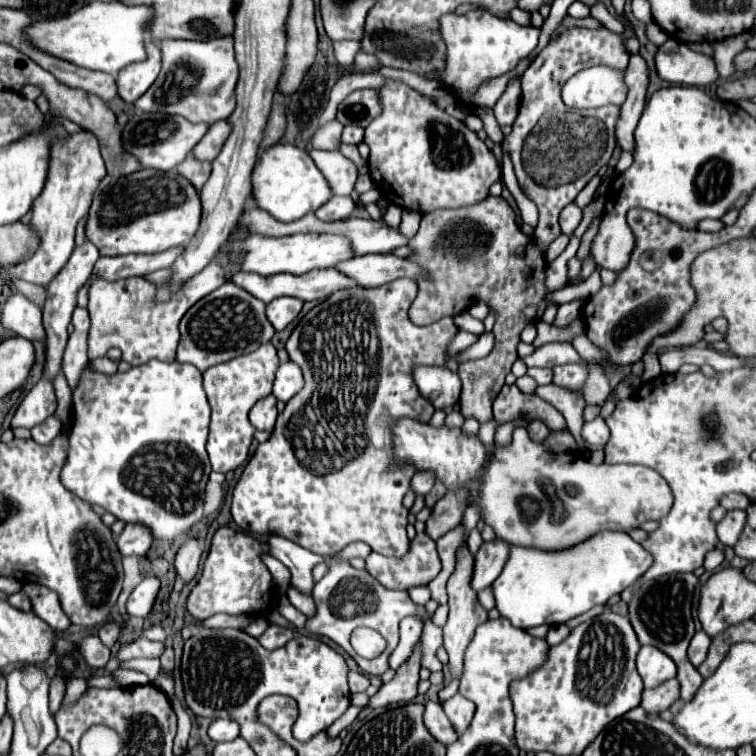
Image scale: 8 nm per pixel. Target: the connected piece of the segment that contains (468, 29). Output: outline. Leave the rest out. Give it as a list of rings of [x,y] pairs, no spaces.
[[[470,11],[466,15],[456,15],[456,13],[442,15],[440,35],[444,35],[444,43],[446,43],[446,67],[444,67],[444,75],[440,75],[438,81],[444,81],[442,85],[446,85],[454,93],[460,91],[458,97],[460,105],[464,105],[464,109],[476,113],[482,119],[484,131],[494,143],[502,143],[504,135],[492,115],[492,109],[474,105],[472,97],[482,83],[516,69],[516,65],[524,57],[528,57],[530,51],[538,45],[540,29],[518,25],[512,19],[500,19],[488,11]]]

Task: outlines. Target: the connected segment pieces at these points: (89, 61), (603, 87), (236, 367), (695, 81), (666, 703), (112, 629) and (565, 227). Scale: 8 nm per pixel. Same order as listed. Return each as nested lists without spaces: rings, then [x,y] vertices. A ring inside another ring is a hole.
[[[88,3],[88,7],[80,7],[80,11],[50,21],[36,21],[24,29],[24,37],[40,51],[48,55],[56,55],[68,63],[76,63],[78,67],[104,71],[110,75],[118,75],[118,71],[130,63],[144,61],[146,51],[144,43],[150,41],[148,23],[152,21],[152,9],[146,5],[126,7],[122,3]]]
[[[590,67],[576,73],[562,89],[562,99],[568,107],[590,109],[608,103],[622,105],[628,95],[624,71],[610,67]]]
[[[272,343],[262,345],[258,351],[248,355],[240,355],[228,363],[220,363],[210,367],[204,373],[204,391],[208,395],[212,407],[212,421],[210,421],[210,437],[208,437],[206,450],[210,455],[212,469],[218,473],[228,473],[240,467],[248,459],[248,451],[252,445],[252,435],[256,429],[248,419],[248,411],[254,403],[266,397],[272,391],[274,371],[280,365],[276,349]]]
[[[668,39],[658,49],[656,69],[660,79],[692,87],[706,87],[720,77],[710,55],[696,53],[688,49],[686,43],[680,43],[676,39]]]
[[[670,679],[654,689],[646,689],[642,693],[642,709],[648,713],[662,713],[670,709],[670,705],[680,697],[678,679]]]
[[[110,619],[110,623],[106,623],[104,627],[100,627],[98,637],[100,637],[100,641],[102,641],[104,645],[112,647],[112,645],[118,641],[118,637],[120,637],[120,625]]]
[[[570,203],[570,205],[564,207],[564,211],[562,211],[562,233],[572,235],[572,231],[578,227],[580,221],[582,221],[582,209],[576,207],[574,203]]]

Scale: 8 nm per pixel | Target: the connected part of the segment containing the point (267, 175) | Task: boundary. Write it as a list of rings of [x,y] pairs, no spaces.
[[[278,143],[276,147],[268,147],[268,151],[258,157],[252,171],[252,199],[256,199],[256,207],[268,211],[274,219],[296,221],[308,211],[316,211],[330,197],[332,191],[324,175],[318,171],[312,157],[296,145]]]

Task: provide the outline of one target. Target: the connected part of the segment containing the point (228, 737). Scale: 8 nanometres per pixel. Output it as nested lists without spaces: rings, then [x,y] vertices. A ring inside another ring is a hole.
[[[214,719],[210,729],[208,729],[208,735],[218,743],[220,741],[232,741],[240,735],[240,727],[232,719]]]

